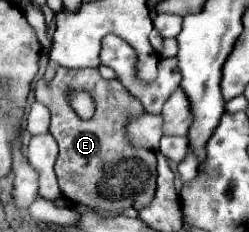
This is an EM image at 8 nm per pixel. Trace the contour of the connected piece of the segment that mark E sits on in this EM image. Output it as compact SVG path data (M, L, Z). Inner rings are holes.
M86 68L78 72L58 70L52 82L46 84L44 80L40 80L34 92L36 92L36 100L44 104L52 114L50 134L56 138L58 148L60 148L60 154L56 160L56 176L58 176L58 186L62 190L62 196L66 196L74 204L84 204L84 206L106 210L106 212L126 210L126 208L140 210L152 200L152 194L156 192L156 154L152 150L130 144L128 134L126 134L126 124L132 118L138 118L144 114L144 106L140 104L136 96L132 96L118 80L104 80L96 68L92 70ZM68 90L92 90L94 92L98 100L98 108L90 120L82 120L76 116L74 110L70 110L68 100L66 100Z

